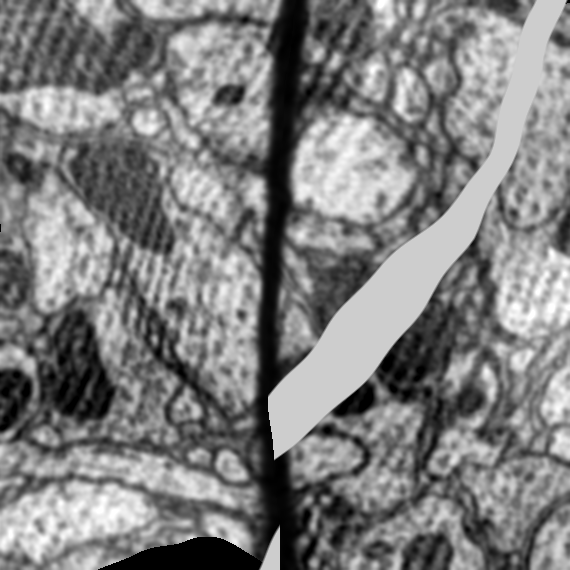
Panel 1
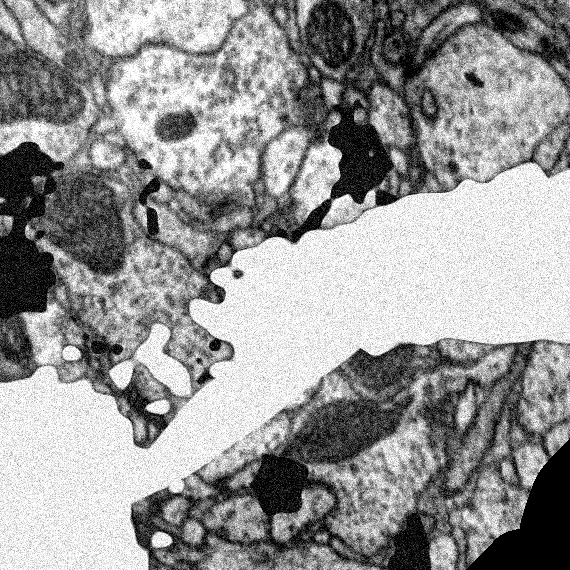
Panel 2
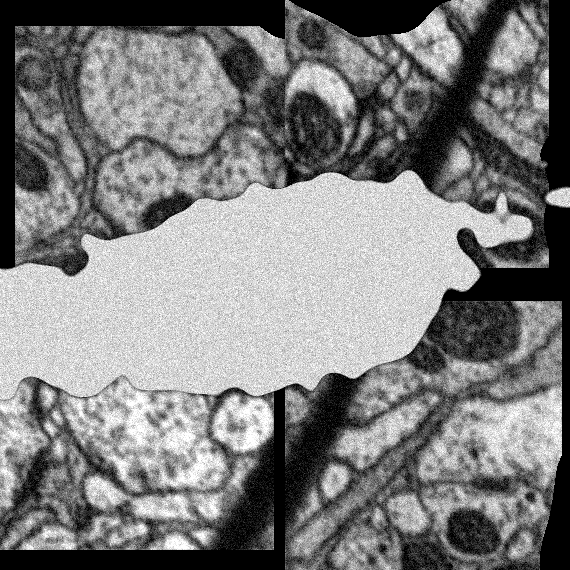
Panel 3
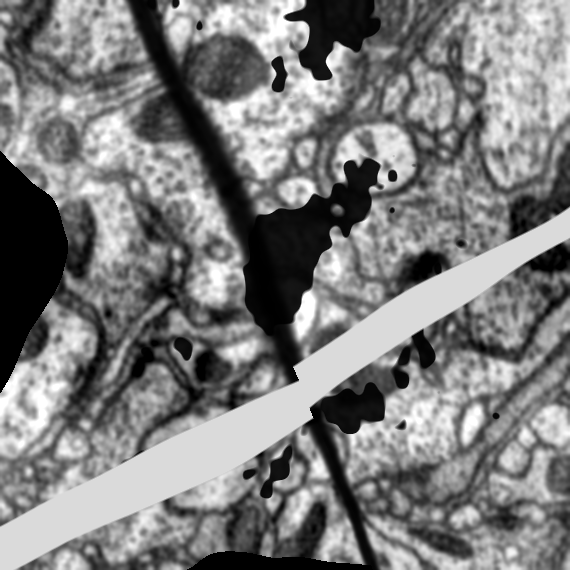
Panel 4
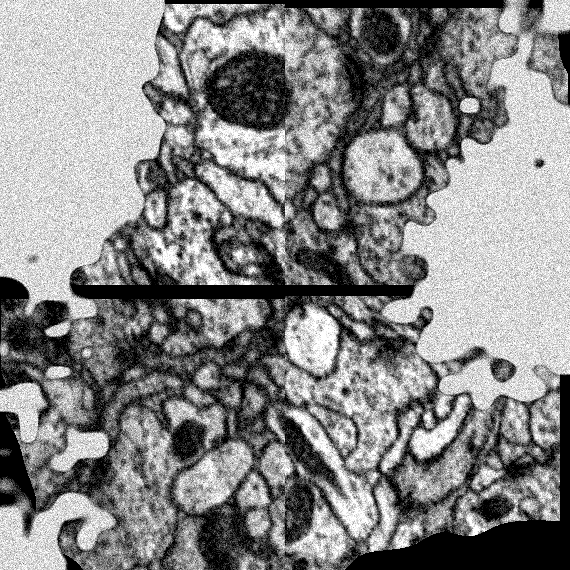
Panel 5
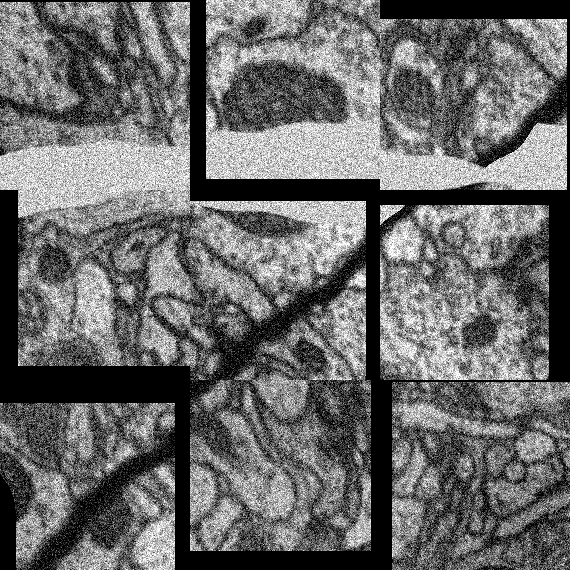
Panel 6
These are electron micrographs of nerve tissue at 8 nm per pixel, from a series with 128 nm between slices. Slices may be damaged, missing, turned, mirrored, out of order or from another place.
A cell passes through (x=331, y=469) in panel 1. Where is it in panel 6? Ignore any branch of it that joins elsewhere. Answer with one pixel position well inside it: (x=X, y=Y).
(x=212, y=532)

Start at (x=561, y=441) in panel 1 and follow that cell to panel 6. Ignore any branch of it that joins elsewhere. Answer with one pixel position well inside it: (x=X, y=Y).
(x=533, y=446)

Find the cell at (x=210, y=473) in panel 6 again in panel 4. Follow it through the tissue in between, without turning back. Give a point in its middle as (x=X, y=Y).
(x=221, y=484)

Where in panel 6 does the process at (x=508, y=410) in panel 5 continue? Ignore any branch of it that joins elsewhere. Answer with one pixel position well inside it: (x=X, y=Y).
(x=498, y=456)

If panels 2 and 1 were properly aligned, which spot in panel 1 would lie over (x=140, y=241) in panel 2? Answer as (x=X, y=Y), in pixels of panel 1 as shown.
(x=180, y=205)

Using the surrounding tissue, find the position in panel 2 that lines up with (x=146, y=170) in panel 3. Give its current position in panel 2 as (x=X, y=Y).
(x=165, y=81)

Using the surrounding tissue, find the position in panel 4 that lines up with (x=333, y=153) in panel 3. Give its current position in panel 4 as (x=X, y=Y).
(x=395, y=24)

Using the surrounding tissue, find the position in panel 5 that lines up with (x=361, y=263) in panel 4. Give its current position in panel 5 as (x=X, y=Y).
(x=375, y=271)

